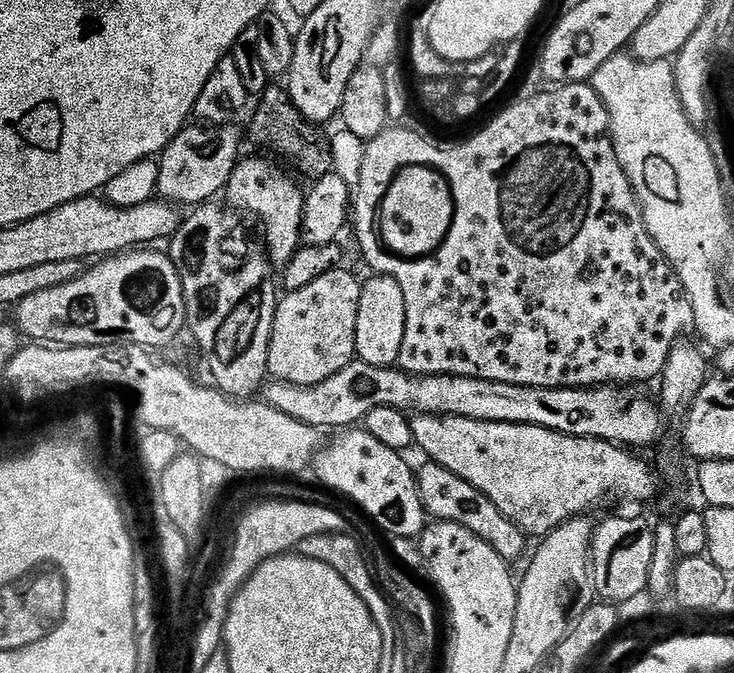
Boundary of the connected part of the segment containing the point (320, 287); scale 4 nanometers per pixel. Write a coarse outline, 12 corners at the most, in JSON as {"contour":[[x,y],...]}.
{"contour":[[344,266],[279,297],[271,379],[357,359],[362,280]]}

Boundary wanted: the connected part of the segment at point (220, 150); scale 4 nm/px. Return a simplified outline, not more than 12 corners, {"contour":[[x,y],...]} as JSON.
{"contour":[[185,126],[158,157],[159,199],[199,206],[236,169],[236,126]]}

